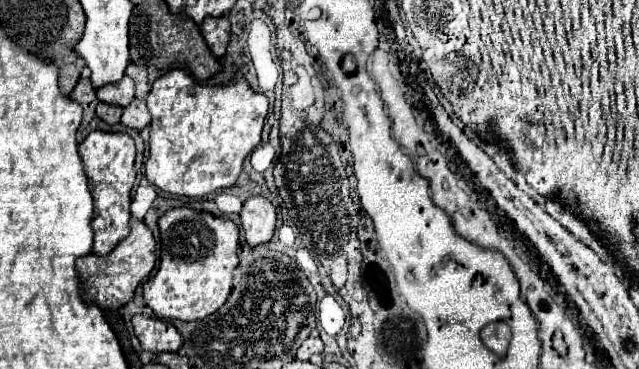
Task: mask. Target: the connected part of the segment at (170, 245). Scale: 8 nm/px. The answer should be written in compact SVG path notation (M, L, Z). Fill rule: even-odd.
M189 207L171 209L159 217L161 263L153 279L143 285L145 303L159 319L197 321L215 313L233 289L233 271L239 265L239 229L231 219Z

